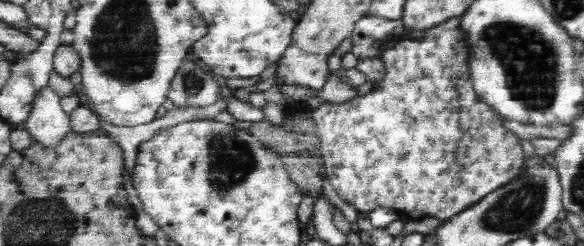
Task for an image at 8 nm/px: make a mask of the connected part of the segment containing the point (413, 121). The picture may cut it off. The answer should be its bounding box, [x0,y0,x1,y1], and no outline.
[314,16,525,222]

